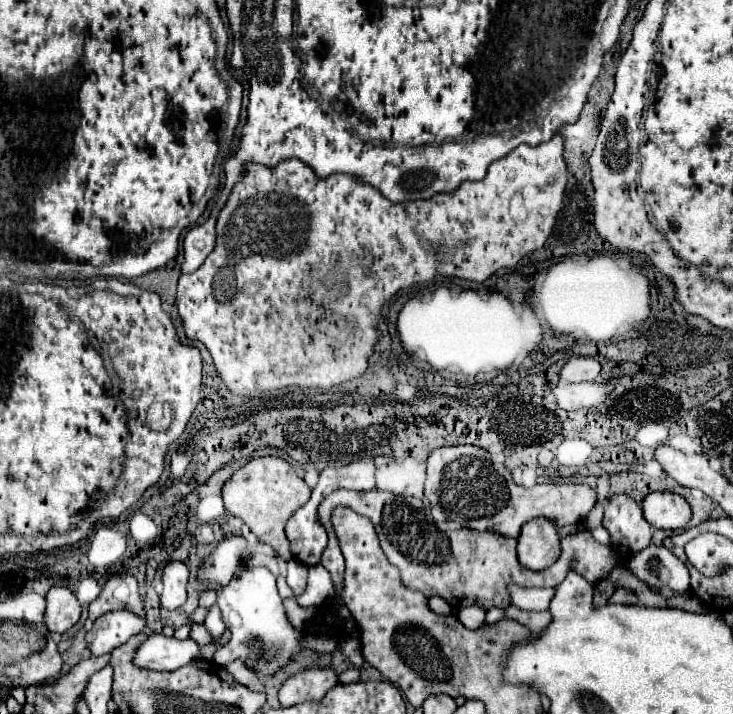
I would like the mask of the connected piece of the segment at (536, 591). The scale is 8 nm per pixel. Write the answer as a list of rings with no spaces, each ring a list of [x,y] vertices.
[[[510,584],[508,592],[510,592],[512,606],[520,610],[532,610],[532,612],[546,610],[550,604],[550,598],[554,596],[552,588],[520,588],[516,584]]]

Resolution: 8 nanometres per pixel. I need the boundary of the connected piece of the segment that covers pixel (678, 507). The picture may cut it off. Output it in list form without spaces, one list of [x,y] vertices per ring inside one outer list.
[[[650,492],[642,502],[644,518],[662,530],[680,530],[690,520],[688,502],[674,492]]]

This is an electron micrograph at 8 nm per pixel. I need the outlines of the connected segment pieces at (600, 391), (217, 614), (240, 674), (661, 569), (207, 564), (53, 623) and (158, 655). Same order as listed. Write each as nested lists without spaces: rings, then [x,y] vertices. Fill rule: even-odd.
[[[580,382],[580,384],[558,384],[552,388],[552,394],[562,410],[592,408],[602,404],[610,390],[612,382]]]
[[[212,606],[210,608],[210,612],[208,612],[208,616],[206,616],[206,620],[204,620],[204,624],[206,624],[206,628],[208,628],[208,632],[212,634],[212,636],[220,636],[222,632],[224,632],[224,622],[222,622],[222,612],[220,612],[220,608],[216,608],[216,606]]]
[[[242,660],[230,662],[230,664],[226,666],[226,670],[232,672],[232,674],[238,678],[238,682],[242,682],[242,684],[248,686],[248,688],[262,688],[262,682],[258,680],[256,672],[254,672],[252,668],[248,668]]]
[[[652,544],[640,550],[630,558],[628,568],[650,588],[668,586],[674,592],[690,590],[688,568],[684,566],[684,562],[674,558],[674,554],[670,554],[670,550],[666,550],[664,546]]]
[[[240,536],[222,540],[214,548],[214,552],[204,560],[198,580],[208,582],[208,584],[226,586],[232,580],[232,576],[236,572],[236,566],[242,560],[244,546],[246,546],[246,540],[240,538]]]
[[[66,586],[50,588],[46,596],[46,626],[50,632],[66,632],[70,630],[80,618],[80,602],[74,592]]]
[[[152,634],[138,648],[136,666],[172,672],[182,666],[188,666],[198,656],[200,656],[200,646],[192,638],[176,640],[164,634]]]

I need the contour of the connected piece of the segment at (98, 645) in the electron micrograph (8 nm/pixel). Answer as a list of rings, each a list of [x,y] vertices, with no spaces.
[[[124,610],[108,612],[94,622],[94,628],[86,634],[86,642],[92,656],[102,656],[128,642],[128,638],[138,634],[138,630],[144,630],[144,626],[146,620],[136,614]]]

